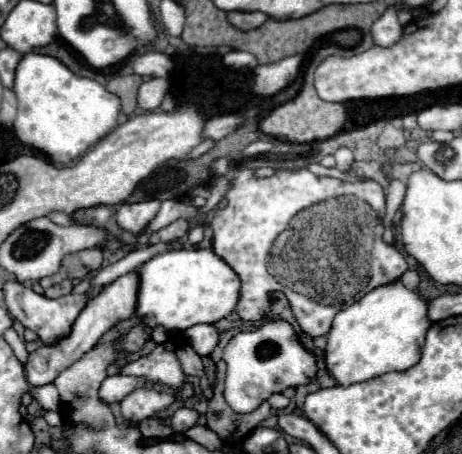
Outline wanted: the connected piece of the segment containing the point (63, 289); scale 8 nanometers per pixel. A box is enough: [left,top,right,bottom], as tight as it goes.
[28,279,74,299]

